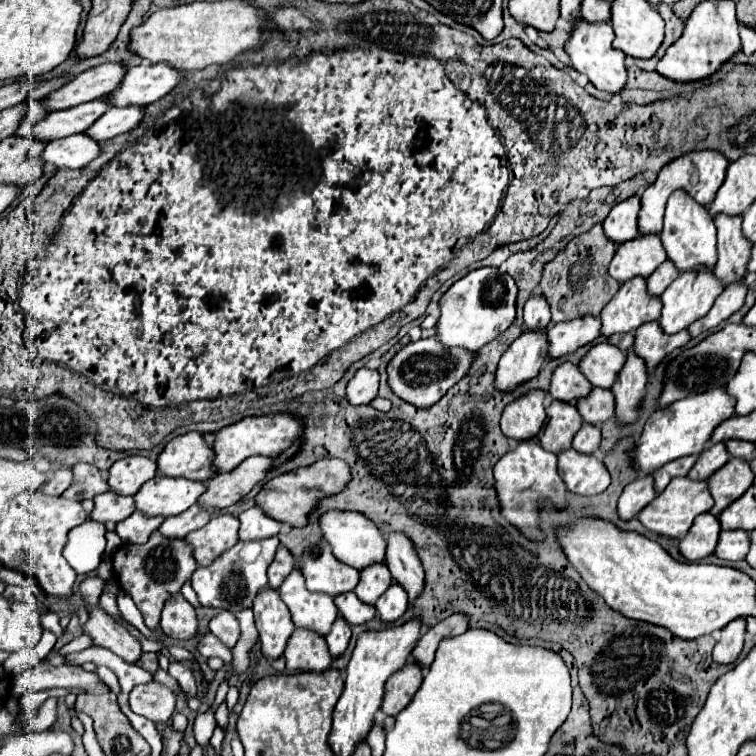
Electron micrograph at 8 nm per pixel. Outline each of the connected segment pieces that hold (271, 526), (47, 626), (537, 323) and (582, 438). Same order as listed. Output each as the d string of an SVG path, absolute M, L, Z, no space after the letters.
M252 507L244 513L240 513L240 539L242 541L250 541L250 539L264 539L264 537L274 537L278 535L282 523L270 519L268 515L264 515L264 511L260 511L260 507Z
M50 609L46 614L41 615L40 624L43 630L52 631L57 637L63 634L63 628L59 623L58 616Z
M542 293L530 295L530 299L524 305L524 325L526 329L536 327L548 327L550 323L550 305Z
M582 423L580 431L574 435L572 447L580 453L594 453L600 445L600 427L592 423Z

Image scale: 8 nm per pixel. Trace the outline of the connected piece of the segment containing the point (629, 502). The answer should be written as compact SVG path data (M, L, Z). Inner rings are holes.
M644 475L634 479L630 485L624 487L620 499L618 499L618 513L622 519L636 517L652 499L656 497L654 479L652 475Z

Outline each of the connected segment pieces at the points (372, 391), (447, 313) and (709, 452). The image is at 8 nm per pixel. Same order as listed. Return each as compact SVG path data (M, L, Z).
M358 369L346 387L346 399L352 405L366 405L378 393L378 371L372 369Z
M482 267L458 279L440 299L440 317L436 323L436 339L452 349L462 347L472 353L480 351L500 333L504 333L516 317L516 281L498 267Z
M716 443L712 447L708 447L706 451L700 453L696 465L690 469L688 477L694 479L694 481L702 481L702 479L708 479L714 471L718 471L726 461L730 459L724 443Z

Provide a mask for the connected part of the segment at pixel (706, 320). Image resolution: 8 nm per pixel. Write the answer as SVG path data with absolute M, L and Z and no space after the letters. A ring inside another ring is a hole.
M738 279L738 281L730 283L730 285L722 291L722 295L718 295L718 299L714 301L712 309L710 309L702 319L696 319L696 321L692 323L692 327L688 327L690 335L696 337L696 335L700 335L702 331L714 329L714 327L718 327L722 321L726 321L734 311L738 311L738 309L744 305L746 291L748 291L746 279Z

